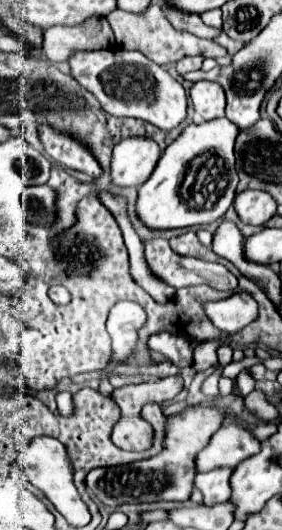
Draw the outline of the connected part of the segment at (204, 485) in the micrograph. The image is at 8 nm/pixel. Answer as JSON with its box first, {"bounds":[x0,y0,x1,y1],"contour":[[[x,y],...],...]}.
{"bounds":[194,468,232,506],"contour":[[[228,468],[196,474],[194,486],[202,492],[204,506],[214,506],[214,504],[228,500],[228,492],[230,492],[228,490],[228,474],[232,474],[232,470],[228,470]]]}

